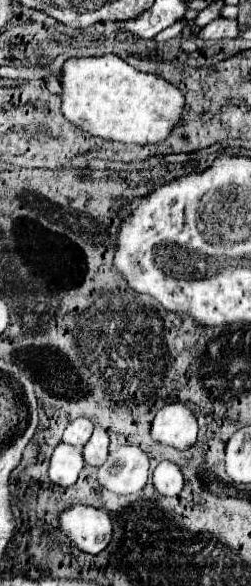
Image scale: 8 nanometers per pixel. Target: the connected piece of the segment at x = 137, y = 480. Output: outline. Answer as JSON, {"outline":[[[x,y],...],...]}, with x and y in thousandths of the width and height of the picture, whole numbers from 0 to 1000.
{"outline":[[[486,761],[430,775],[430,785],[390,799],[406,833],[462,843],[542,843],[590,819],[590,778],[542,761]]]}

